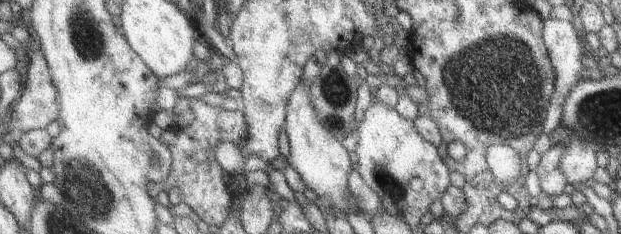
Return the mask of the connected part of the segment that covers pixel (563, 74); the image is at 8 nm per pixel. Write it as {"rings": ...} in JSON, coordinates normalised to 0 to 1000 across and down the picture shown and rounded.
{"rings":[[[882,77],[873,90],[870,154],[878,197],[886,274],[892,303],[892,385],[884,419],[884,440],[879,466],[881,491],[874,509],[874,534],[871,534],[873,568],[886,573],[897,517],[902,517],[905,479],[905,440],[916,397],[918,372],[923,372],[924,355],[934,338],[932,308],[936,303],[936,244],[940,218],[936,209],[932,167],[929,167],[928,124],[923,124],[919,94],[910,85],[899,85],[897,77]]]}

